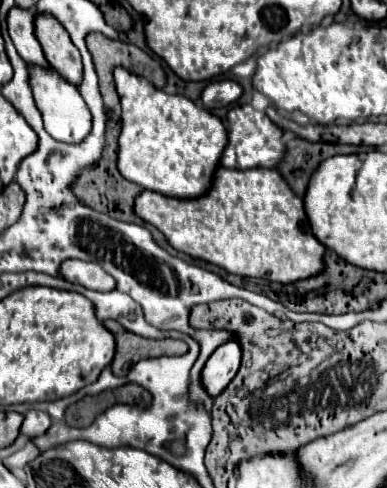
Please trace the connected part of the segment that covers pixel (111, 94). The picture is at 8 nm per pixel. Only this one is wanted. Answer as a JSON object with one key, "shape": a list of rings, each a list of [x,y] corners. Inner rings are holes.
{"shape":[[[91,32],[91,36],[87,38],[87,48],[89,48],[91,56],[93,56],[93,64],[95,64],[95,70],[97,70],[97,76],[99,76],[101,96],[103,96],[105,106],[107,106],[109,110],[117,110],[117,108],[119,108],[119,96],[117,96],[117,92],[115,92],[115,82],[113,82],[113,68],[115,68],[115,66],[123,66],[123,64],[125,64],[123,68],[127,68],[127,70],[133,72],[133,74],[139,74],[139,76],[147,78],[149,82],[155,82],[157,88],[161,88],[161,86],[165,84],[165,72],[163,72],[159,60],[151,58],[149,54],[145,54],[141,48],[137,48],[137,46],[133,46],[133,44],[127,44],[127,42],[123,44],[121,40],[109,40],[109,38],[105,38],[103,34]]]}

